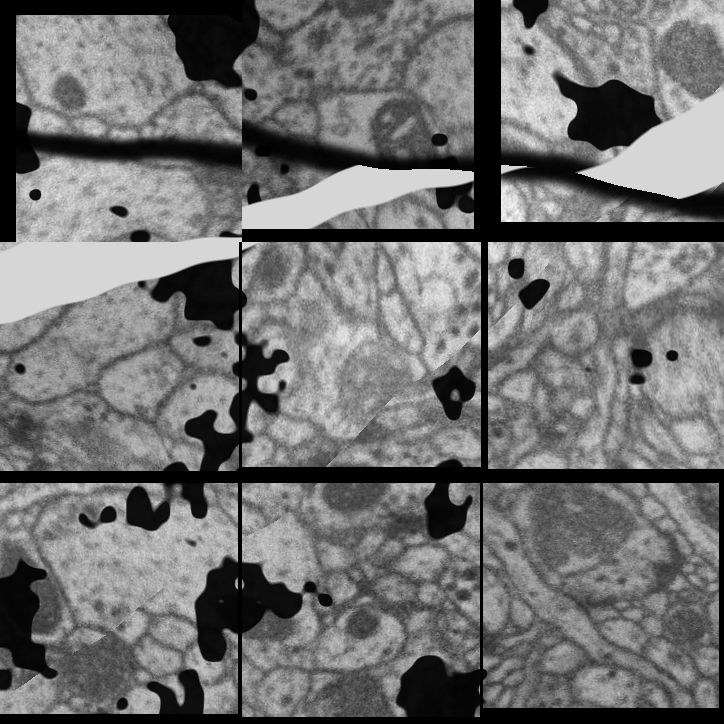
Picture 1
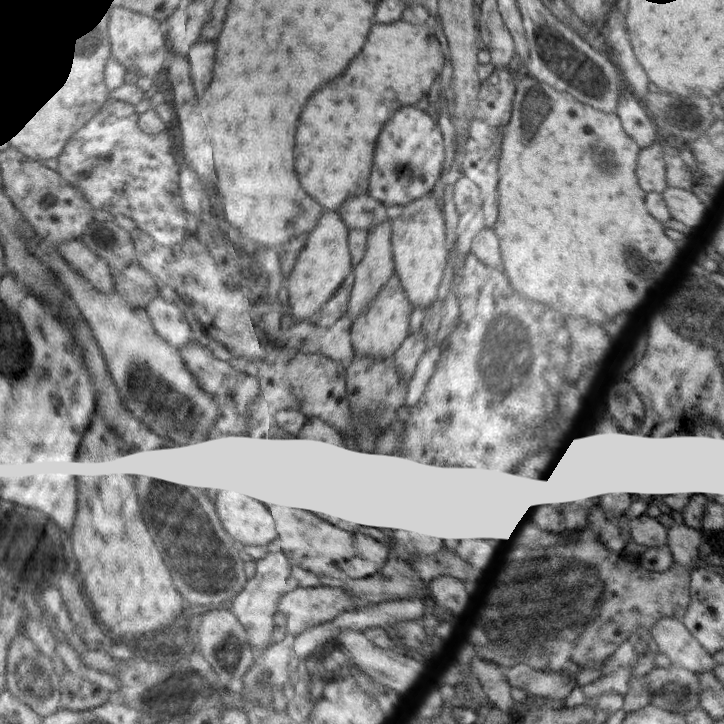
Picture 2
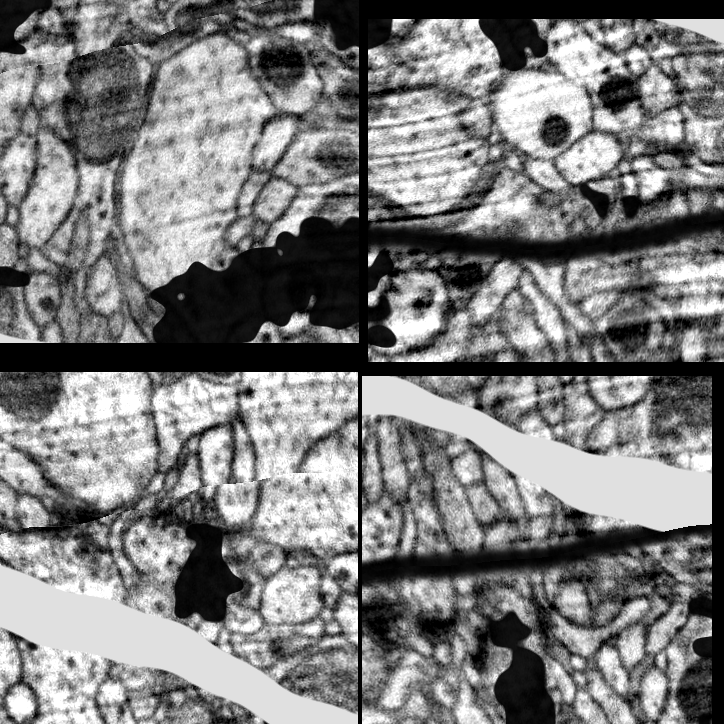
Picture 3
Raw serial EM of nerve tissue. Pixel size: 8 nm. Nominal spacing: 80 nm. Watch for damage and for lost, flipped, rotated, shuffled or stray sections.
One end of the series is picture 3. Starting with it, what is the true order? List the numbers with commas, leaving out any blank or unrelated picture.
3, 1, 2

